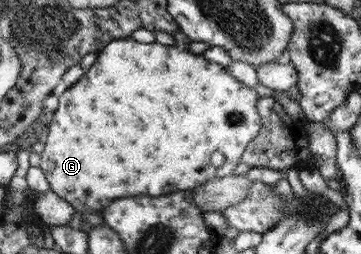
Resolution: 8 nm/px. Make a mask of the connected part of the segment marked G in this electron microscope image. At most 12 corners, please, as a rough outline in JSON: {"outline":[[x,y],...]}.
{"outline":[[107,43],[40,153],[75,212],[232,174],[257,93]]}

